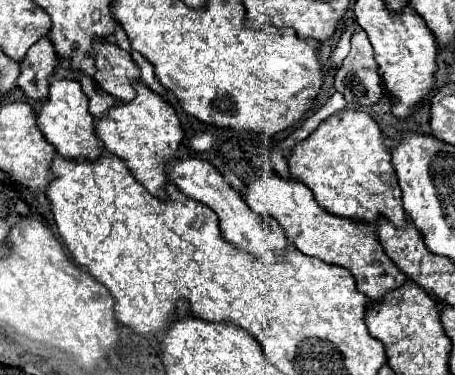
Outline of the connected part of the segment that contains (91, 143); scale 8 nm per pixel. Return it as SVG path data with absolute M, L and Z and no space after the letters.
M55 76L49 78L49 96L41 102L41 110L37 114L37 126L47 138L47 142L53 144L63 158L95 160L101 154L101 142L95 136L93 116L89 112L89 100L77 80L57 80Z

